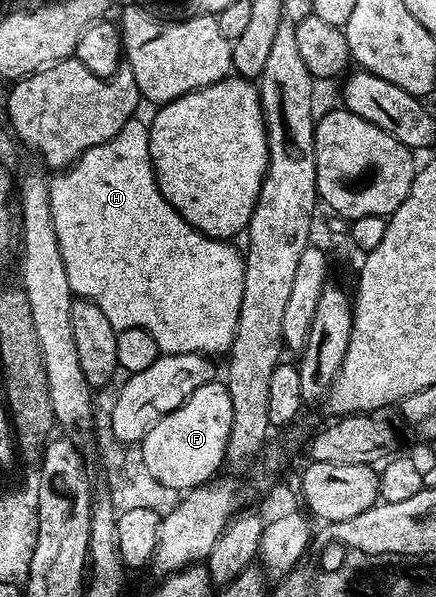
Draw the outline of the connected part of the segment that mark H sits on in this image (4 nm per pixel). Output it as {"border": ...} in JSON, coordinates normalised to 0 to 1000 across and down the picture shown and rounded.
{"border":[[[321,199],[291,203],[271,219],[271,226],[255,229],[243,240],[225,246],[206,246],[170,276],[131,288],[128,298],[110,303],[110,325],[115,327],[115,360],[124,367],[124,394],[133,394],[133,414],[142,420],[142,441],[151,447],[151,467],[161,467],[161,481],[177,499],[211,504],[243,526],[243,534],[266,553],[317,548],[326,554],[344,554],[353,561],[353,575],[362,575],[369,593],[378,591],[466,591],[470,595],[521,593],[532,581],[532,570],[546,548],[546,521],[555,521],[555,481],[560,479],[560,434],[562,425],[550,424],[532,412],[534,405],[502,397],[475,397],[456,390],[385,335],[358,305],[358,285],[349,280],[344,266],[344,233],[339,231],[339,209]]]}

